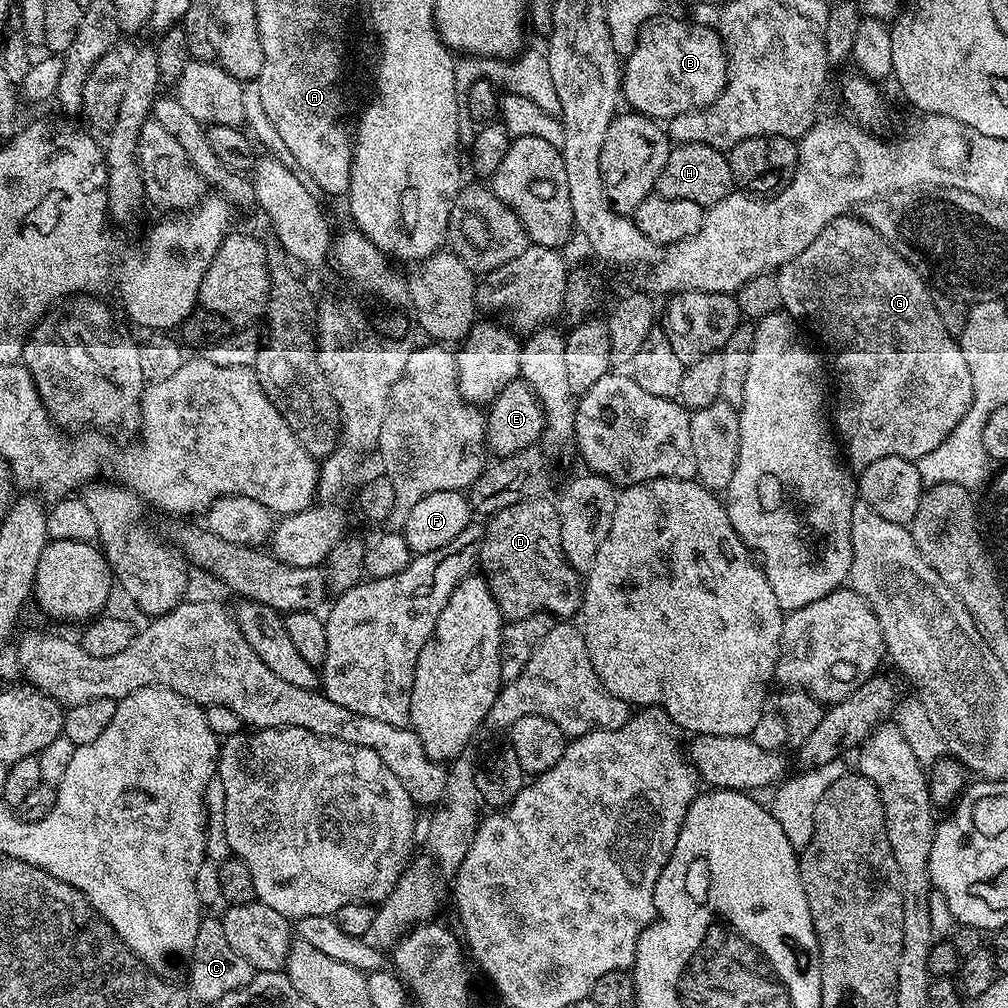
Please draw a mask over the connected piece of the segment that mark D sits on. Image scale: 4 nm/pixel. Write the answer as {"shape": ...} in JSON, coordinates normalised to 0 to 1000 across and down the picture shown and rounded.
{"shape":[[[544,494],[510,498],[510,502],[502,502],[502,506],[490,509],[479,521],[474,556],[478,563],[480,560],[479,570],[488,582],[492,600],[496,602],[496,610],[501,616],[517,615],[533,609],[567,613],[567,610],[570,612],[574,608],[577,598],[577,571],[569,565],[569,562],[565,562],[565,558],[562,558],[562,550],[558,546],[556,506]]]}

